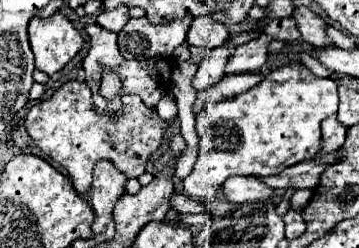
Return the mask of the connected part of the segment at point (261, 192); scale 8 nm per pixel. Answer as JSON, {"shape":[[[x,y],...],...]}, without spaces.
{"shape":[[[229,177],[223,185],[223,193],[227,201],[231,203],[257,203],[257,201],[269,201],[273,195],[273,189],[261,183],[257,177]]]}

